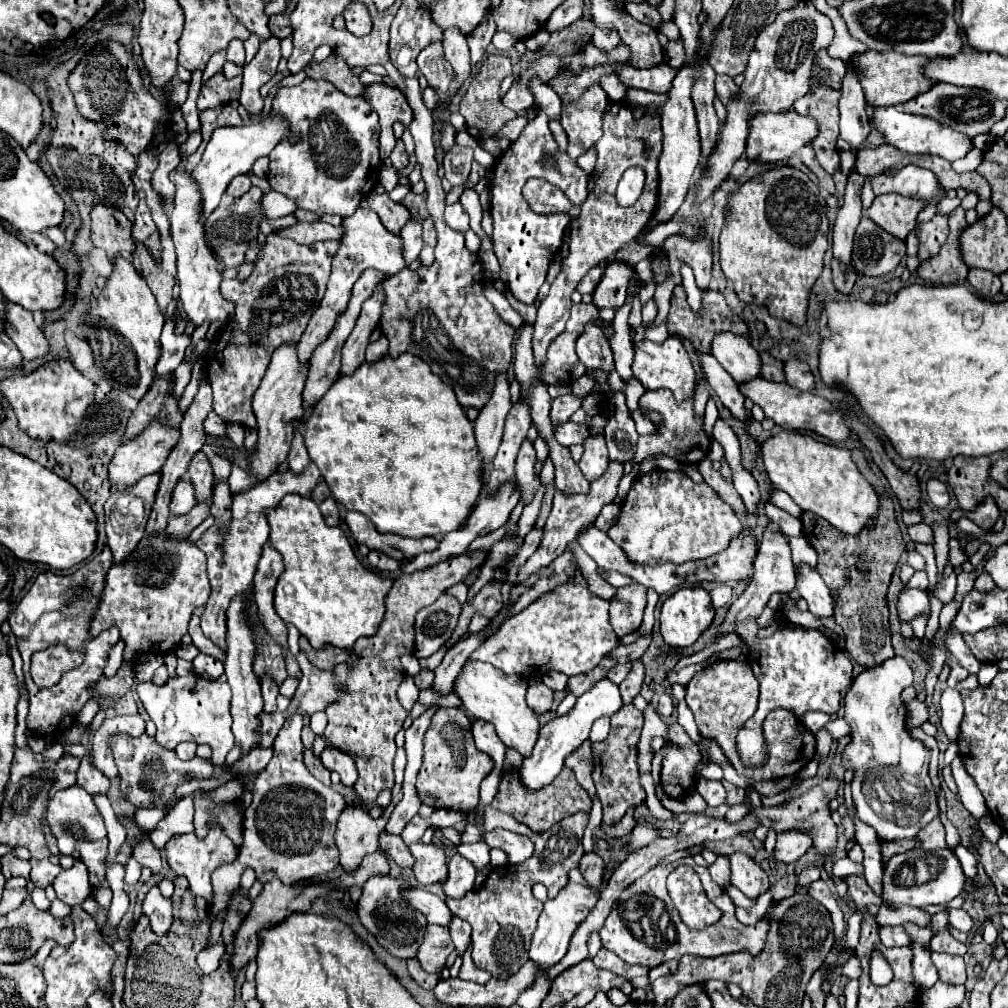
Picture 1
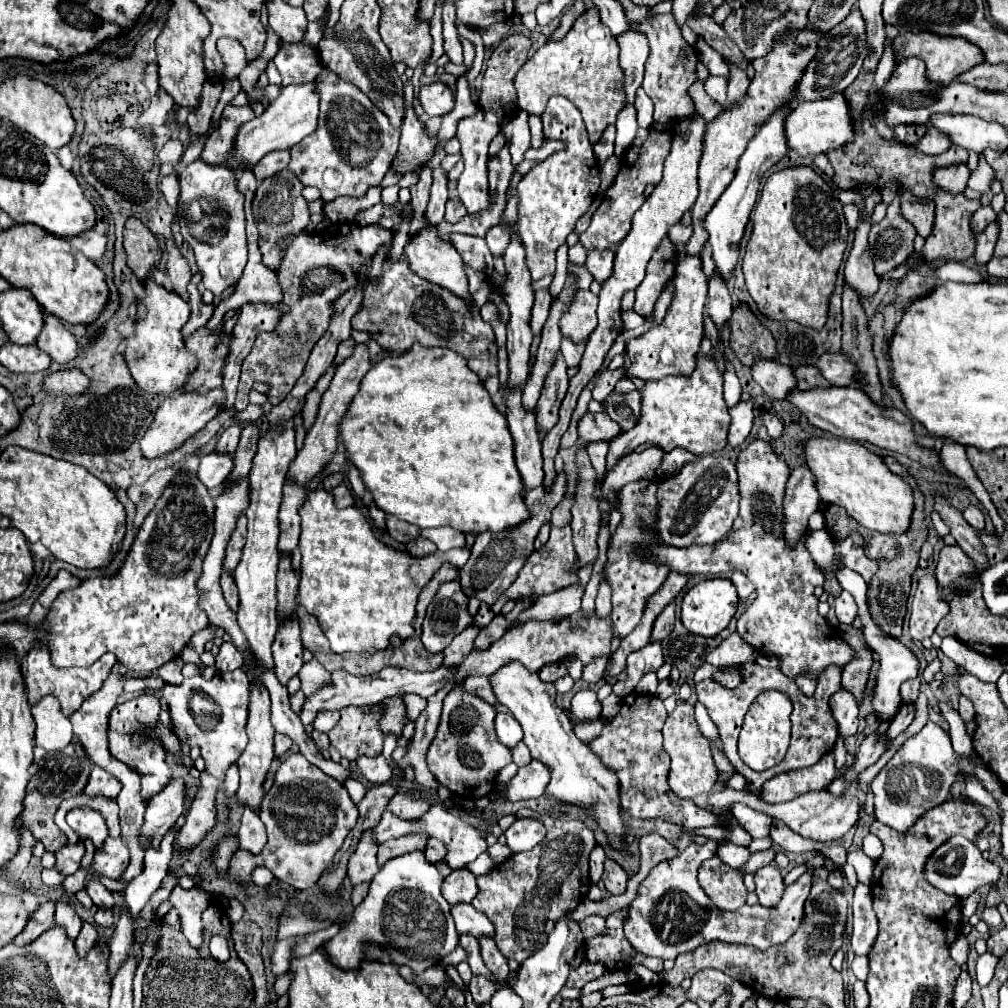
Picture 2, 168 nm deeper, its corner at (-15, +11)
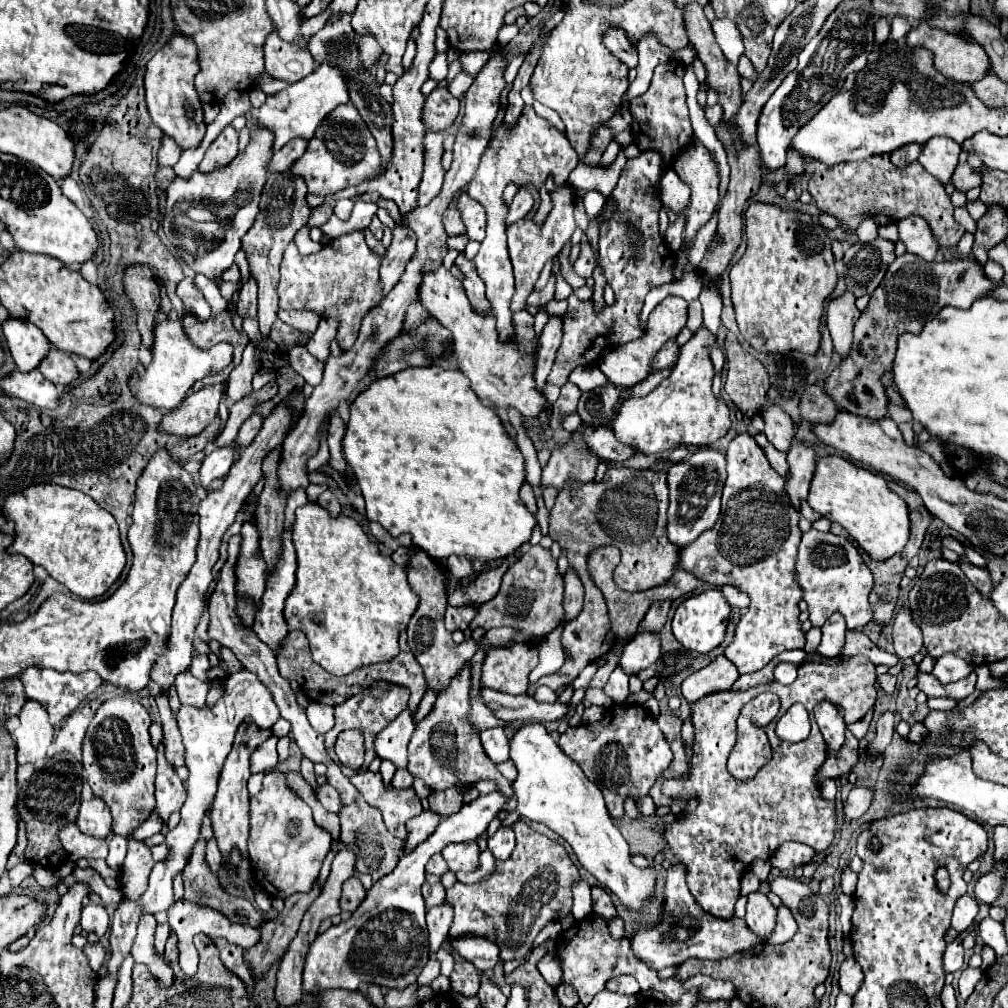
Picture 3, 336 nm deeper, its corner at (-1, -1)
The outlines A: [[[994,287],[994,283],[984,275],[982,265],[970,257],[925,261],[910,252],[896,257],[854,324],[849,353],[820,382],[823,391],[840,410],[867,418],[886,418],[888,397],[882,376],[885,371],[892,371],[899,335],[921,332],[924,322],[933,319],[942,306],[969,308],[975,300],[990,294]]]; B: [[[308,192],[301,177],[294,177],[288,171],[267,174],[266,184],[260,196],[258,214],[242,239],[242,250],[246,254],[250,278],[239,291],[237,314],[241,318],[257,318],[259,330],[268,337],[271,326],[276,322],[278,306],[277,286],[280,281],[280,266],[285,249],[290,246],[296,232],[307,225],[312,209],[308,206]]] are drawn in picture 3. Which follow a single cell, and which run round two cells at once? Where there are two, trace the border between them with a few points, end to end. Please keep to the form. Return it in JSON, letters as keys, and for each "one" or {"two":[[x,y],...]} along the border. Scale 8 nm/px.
{"A":"one","B":{"two":[[250,277],[255,281],[257,287],[257,318]]}}

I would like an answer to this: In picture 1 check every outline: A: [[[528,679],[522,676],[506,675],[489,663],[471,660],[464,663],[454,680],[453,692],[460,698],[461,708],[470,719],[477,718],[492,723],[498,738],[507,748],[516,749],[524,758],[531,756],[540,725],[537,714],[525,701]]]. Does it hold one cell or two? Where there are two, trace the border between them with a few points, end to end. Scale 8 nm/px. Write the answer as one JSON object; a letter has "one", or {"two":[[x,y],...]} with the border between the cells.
{"A":"one"}

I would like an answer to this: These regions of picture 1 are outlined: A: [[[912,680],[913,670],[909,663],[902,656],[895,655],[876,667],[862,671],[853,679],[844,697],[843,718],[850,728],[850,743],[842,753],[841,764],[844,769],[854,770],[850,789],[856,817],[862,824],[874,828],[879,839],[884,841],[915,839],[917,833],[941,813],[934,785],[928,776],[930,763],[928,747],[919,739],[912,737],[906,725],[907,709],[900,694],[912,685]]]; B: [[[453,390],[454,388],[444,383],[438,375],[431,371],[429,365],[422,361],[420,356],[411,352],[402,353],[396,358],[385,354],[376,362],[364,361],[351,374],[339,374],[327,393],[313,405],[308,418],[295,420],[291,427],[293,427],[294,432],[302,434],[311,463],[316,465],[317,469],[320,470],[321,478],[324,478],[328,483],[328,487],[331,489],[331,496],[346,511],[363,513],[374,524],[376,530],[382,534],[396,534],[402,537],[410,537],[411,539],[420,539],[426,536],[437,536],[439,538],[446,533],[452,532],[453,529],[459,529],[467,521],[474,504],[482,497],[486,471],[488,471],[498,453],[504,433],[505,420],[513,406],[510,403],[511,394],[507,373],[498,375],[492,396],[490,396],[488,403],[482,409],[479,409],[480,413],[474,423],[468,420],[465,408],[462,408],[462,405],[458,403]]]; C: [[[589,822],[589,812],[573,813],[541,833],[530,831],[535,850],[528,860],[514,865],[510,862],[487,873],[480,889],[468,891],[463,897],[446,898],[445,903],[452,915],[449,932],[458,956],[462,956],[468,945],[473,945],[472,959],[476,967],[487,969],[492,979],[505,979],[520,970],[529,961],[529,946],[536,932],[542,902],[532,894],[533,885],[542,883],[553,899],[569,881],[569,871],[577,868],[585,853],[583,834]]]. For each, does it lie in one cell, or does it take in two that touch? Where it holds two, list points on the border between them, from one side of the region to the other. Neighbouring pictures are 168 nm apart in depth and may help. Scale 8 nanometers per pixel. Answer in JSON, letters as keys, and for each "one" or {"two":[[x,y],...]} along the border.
{"A":"one","B":{"two":[[473,423],[477,451],[482,468],[485,471]]},"C":{"two":[[453,915],[459,916],[469,924],[471,928],[471,942]]}}

